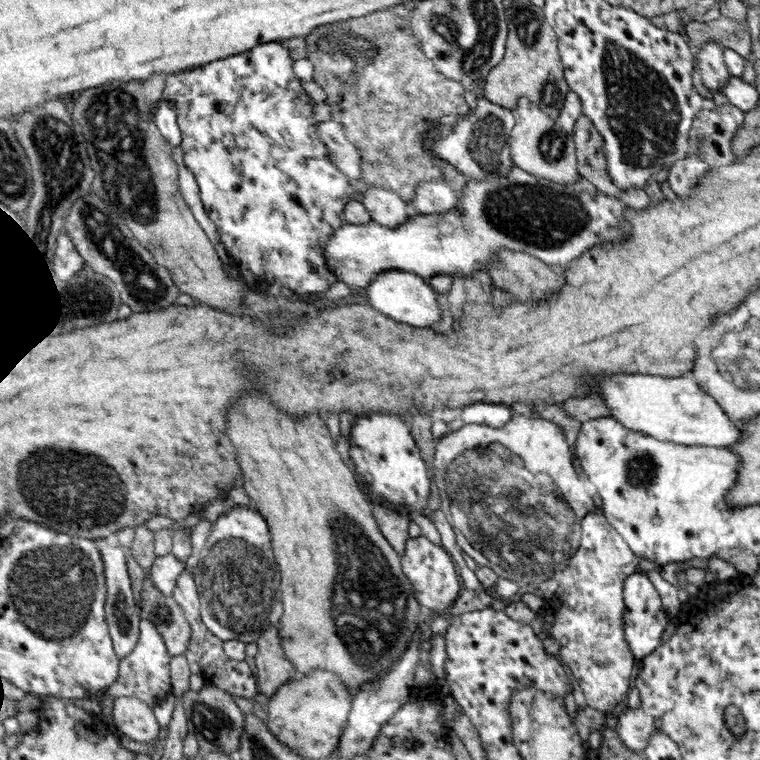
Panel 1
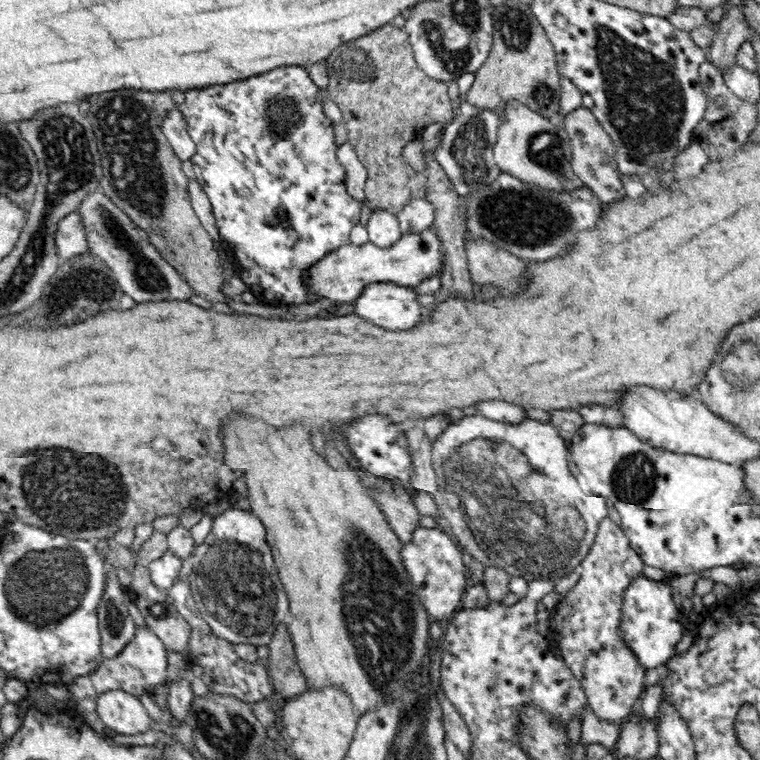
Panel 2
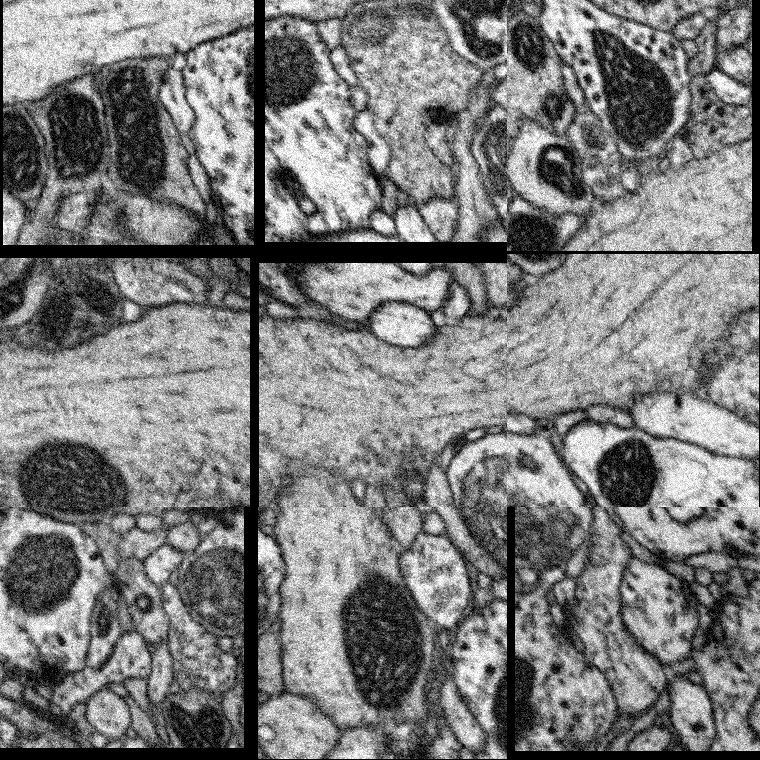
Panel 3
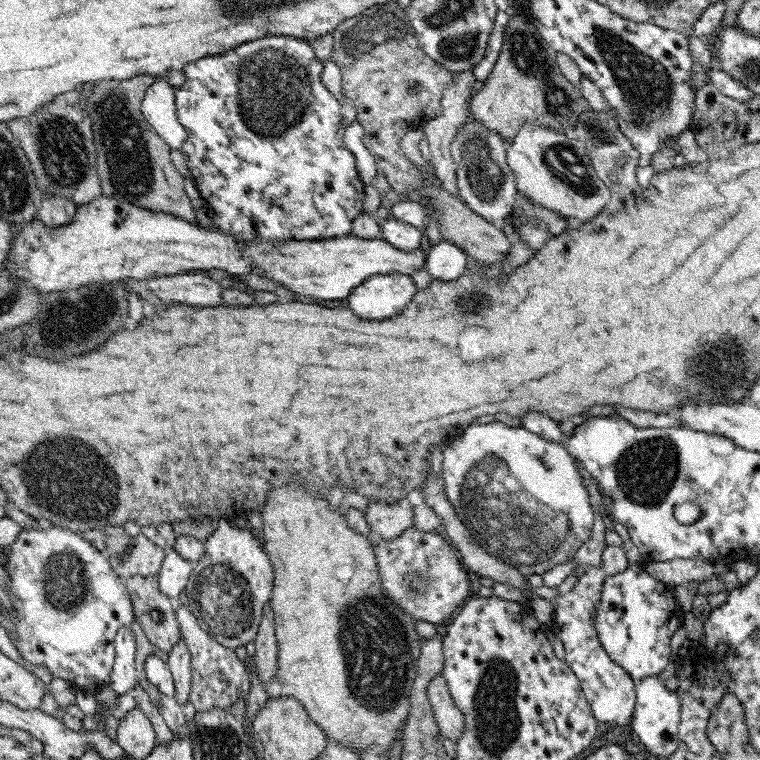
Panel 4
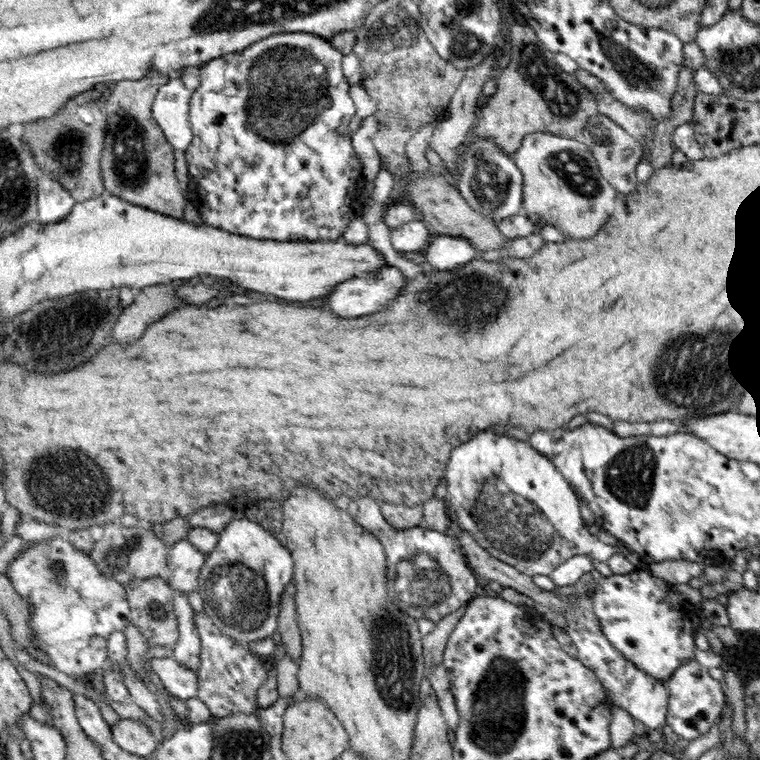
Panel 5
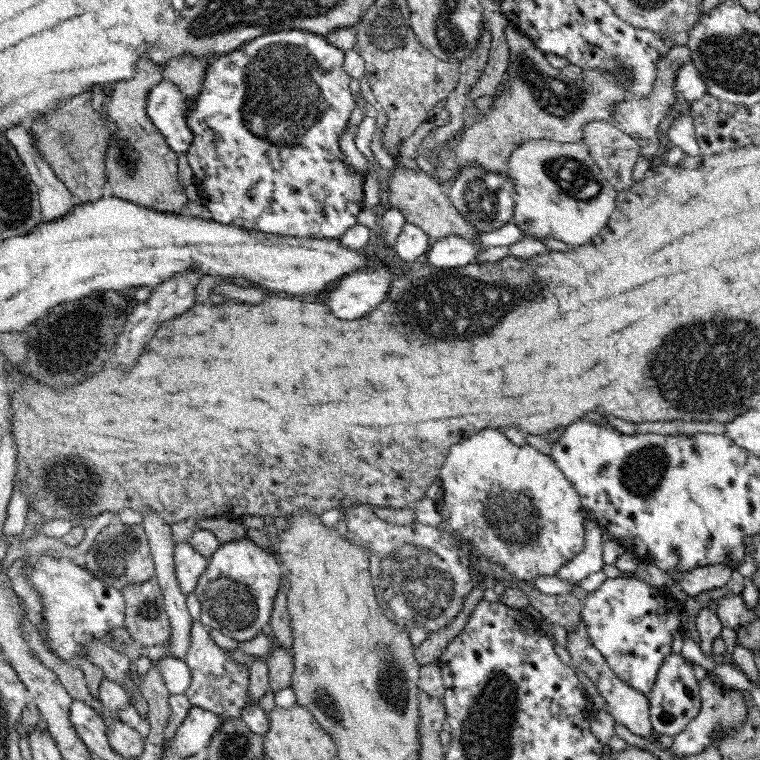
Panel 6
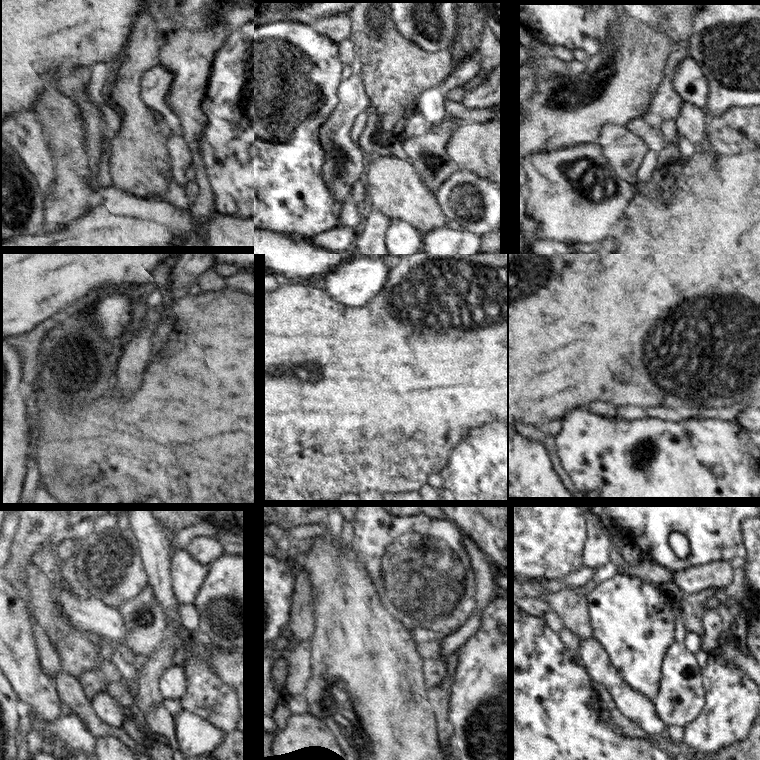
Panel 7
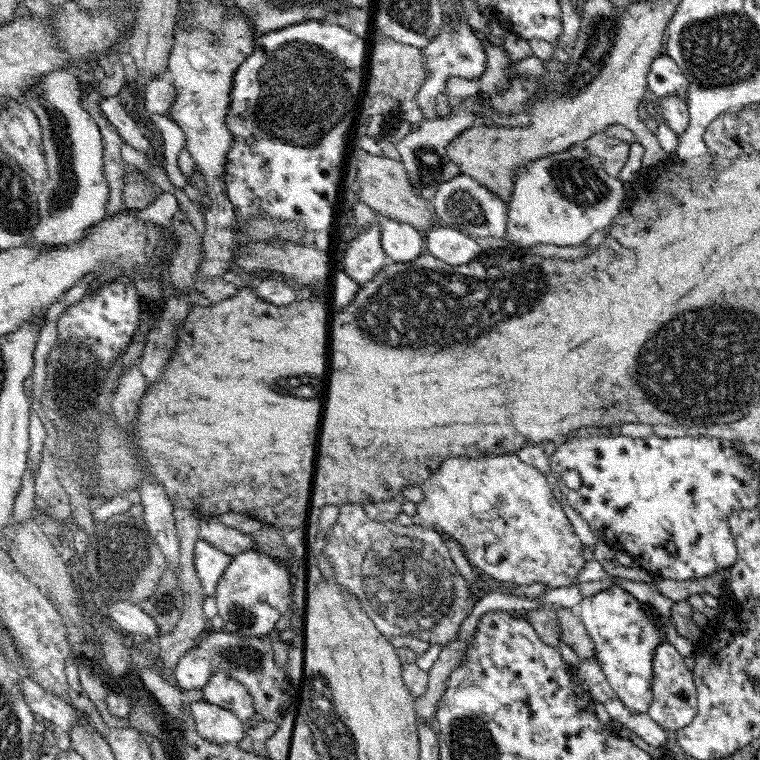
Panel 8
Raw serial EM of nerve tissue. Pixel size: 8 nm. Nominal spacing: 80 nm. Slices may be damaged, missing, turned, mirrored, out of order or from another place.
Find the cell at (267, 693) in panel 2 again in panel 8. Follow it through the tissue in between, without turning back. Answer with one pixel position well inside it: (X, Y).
(224, 691)

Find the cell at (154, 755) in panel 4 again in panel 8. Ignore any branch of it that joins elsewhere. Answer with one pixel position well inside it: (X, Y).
(219, 725)

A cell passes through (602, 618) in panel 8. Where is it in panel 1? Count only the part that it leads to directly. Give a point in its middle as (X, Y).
(643, 622)

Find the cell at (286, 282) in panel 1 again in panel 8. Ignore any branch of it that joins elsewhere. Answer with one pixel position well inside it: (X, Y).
(299, 95)

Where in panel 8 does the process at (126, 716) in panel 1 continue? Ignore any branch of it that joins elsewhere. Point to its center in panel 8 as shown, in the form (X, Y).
(134, 754)

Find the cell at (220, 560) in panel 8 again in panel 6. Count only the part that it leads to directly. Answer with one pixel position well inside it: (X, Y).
(190, 566)

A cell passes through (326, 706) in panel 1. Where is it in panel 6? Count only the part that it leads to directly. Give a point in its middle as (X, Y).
(297, 742)

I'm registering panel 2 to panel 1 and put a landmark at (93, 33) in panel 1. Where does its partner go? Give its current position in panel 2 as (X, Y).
(105, 38)

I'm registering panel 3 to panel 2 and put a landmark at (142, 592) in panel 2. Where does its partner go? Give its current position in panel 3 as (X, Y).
(132, 586)

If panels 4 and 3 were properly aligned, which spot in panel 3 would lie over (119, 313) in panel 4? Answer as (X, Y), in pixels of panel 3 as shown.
(116, 314)

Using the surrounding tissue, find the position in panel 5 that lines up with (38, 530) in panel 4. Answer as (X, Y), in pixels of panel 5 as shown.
(32, 535)

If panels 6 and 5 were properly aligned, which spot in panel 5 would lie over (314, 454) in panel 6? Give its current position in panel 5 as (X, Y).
(316, 445)

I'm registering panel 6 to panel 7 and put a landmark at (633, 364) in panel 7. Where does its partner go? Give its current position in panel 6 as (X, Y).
(635, 381)

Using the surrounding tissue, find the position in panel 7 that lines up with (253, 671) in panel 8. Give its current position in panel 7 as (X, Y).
(237, 680)

